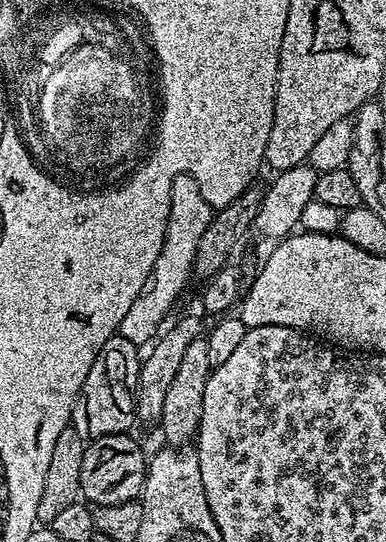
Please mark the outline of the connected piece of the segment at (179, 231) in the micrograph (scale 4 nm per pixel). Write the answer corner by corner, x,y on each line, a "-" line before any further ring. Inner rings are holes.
188,174
174,176
170,184
170,216
166,236
162,244
162,252
158,252
158,260
154,260
154,268
148,277
148,283
142,288
138,300
130,304
126,316
122,316
119,337
130,340
138,348
149,345
161,333
165,325
164,317
172,308
172,304
184,290
188,278
193,275
192,265
198,252
198,240
212,222
214,207
202,196
198,184

